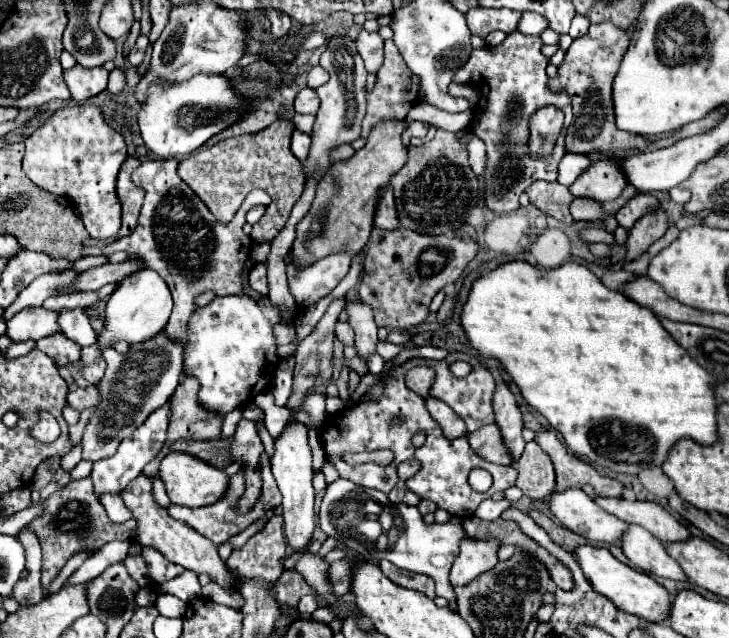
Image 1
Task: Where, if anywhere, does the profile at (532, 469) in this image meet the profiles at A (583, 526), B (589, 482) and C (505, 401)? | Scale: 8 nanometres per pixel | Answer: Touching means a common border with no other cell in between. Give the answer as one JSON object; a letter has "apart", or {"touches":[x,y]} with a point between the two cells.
{"A":{"touches":[549,496]},"B":{"touches":[549,459]},"C":{"touches":[521,454]}}

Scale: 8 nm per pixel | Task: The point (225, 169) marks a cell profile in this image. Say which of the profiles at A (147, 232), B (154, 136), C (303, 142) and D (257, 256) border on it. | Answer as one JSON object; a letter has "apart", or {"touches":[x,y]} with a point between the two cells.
{"A":{"touches":[231,216]},"B":{"touches":[189,154]},"C":{"touches":[291,149]},"D":{"touches":[262,241]}}

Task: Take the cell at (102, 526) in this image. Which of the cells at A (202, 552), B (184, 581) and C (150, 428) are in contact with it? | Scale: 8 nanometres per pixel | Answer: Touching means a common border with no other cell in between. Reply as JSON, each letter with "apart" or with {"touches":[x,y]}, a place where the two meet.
{"A":{"touches":[136,528]},"B":"apart","C":{"touches":[92,489]}}

